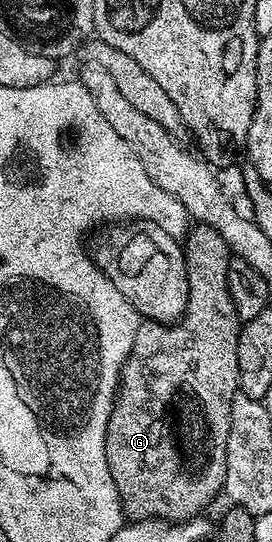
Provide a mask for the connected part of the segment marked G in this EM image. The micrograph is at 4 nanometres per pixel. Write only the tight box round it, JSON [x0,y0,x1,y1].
[106,223,240,523]

